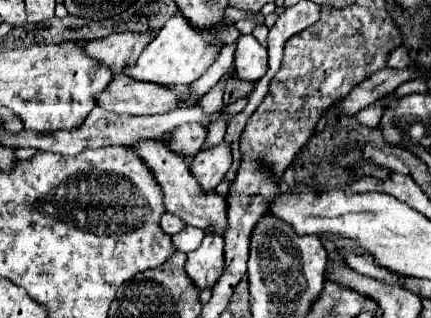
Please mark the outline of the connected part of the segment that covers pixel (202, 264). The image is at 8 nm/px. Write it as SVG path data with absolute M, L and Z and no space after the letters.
M206 235L202 245L188 253L186 275L198 289L214 287L224 269L224 239L220 235Z

